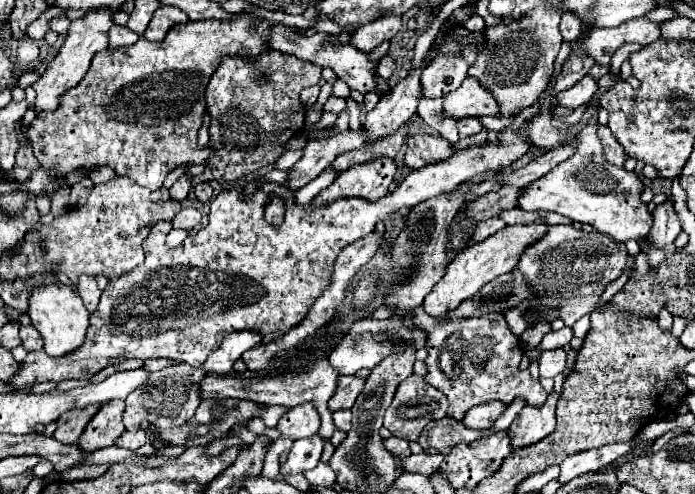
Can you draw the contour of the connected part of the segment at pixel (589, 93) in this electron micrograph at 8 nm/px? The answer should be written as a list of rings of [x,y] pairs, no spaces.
[[[584,76],[574,88],[570,88],[570,90],[562,92],[562,96],[558,96],[558,104],[564,106],[564,108],[574,110],[574,108],[590,102],[596,92],[598,92],[598,84],[594,82],[594,78]]]

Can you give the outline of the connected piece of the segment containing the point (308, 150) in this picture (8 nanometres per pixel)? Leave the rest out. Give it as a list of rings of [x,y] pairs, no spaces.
[[[364,128],[356,132],[346,130],[342,134],[332,134],[320,140],[310,140],[304,148],[302,158],[290,168],[288,180],[284,184],[294,190],[306,186],[310,180],[314,180],[314,176],[318,176],[318,172],[322,172],[322,168],[328,168],[336,160],[336,156],[362,148],[366,142],[362,132]]]

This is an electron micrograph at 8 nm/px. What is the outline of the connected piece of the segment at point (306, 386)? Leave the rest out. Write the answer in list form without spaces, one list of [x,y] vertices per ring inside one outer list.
[[[318,358],[312,364],[308,364],[306,372],[292,372],[292,374],[282,374],[282,376],[250,376],[250,378],[238,378],[238,376],[208,376],[200,384],[200,396],[202,398],[242,398],[242,400],[252,400],[252,402],[262,402],[262,404],[278,404],[278,406],[296,406],[304,402],[314,402],[318,412],[322,414],[322,426],[318,434],[324,440],[330,440],[334,434],[334,424],[332,424],[332,412],[328,410],[328,400],[334,396],[336,386],[338,386],[338,376],[340,372],[334,372],[330,368],[328,358]]]

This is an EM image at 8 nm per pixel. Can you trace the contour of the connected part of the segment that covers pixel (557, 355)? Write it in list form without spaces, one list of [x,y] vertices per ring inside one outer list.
[[[562,348],[546,350],[546,352],[542,352],[538,362],[540,362],[540,376],[542,378],[554,378],[566,366],[566,352]]]

